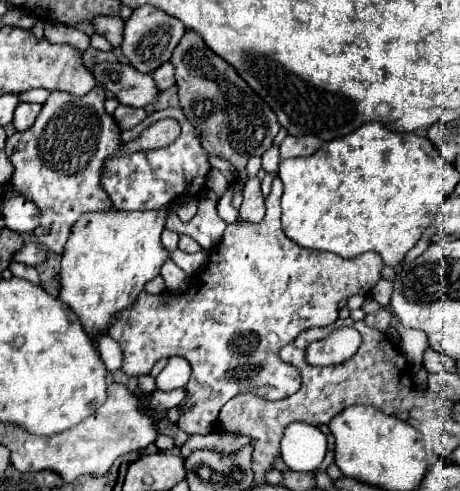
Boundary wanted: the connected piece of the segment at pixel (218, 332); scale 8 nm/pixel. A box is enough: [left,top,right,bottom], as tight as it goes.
[107,177,383,435]

